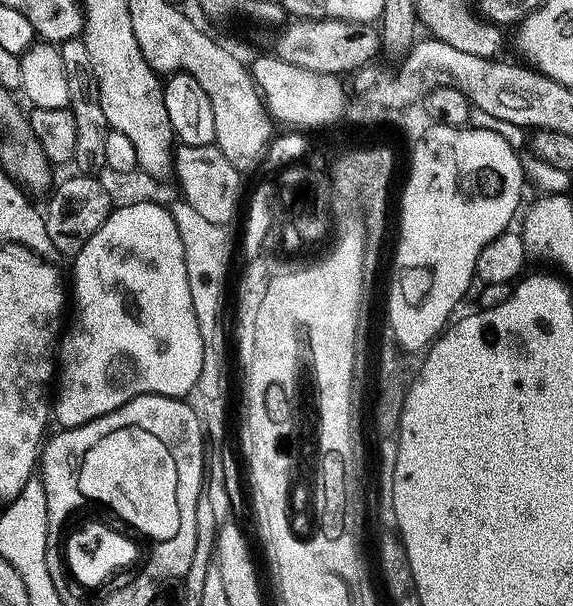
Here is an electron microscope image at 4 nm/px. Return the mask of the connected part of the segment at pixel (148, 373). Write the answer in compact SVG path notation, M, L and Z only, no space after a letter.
M145 203L113 210L109 220L83 247L72 261L73 276L77 279L77 309L72 309L71 319L64 329L59 341L59 387L55 392L55 420L61 423L62 429L68 430L87 426L107 414L117 412L140 396L167 396L183 398L197 388L199 378L203 374L203 338L199 334L199 322L195 318L195 310L191 302L191 282L187 278L187 258L183 250L183 238L179 238L179 226L172 211L163 205Z

